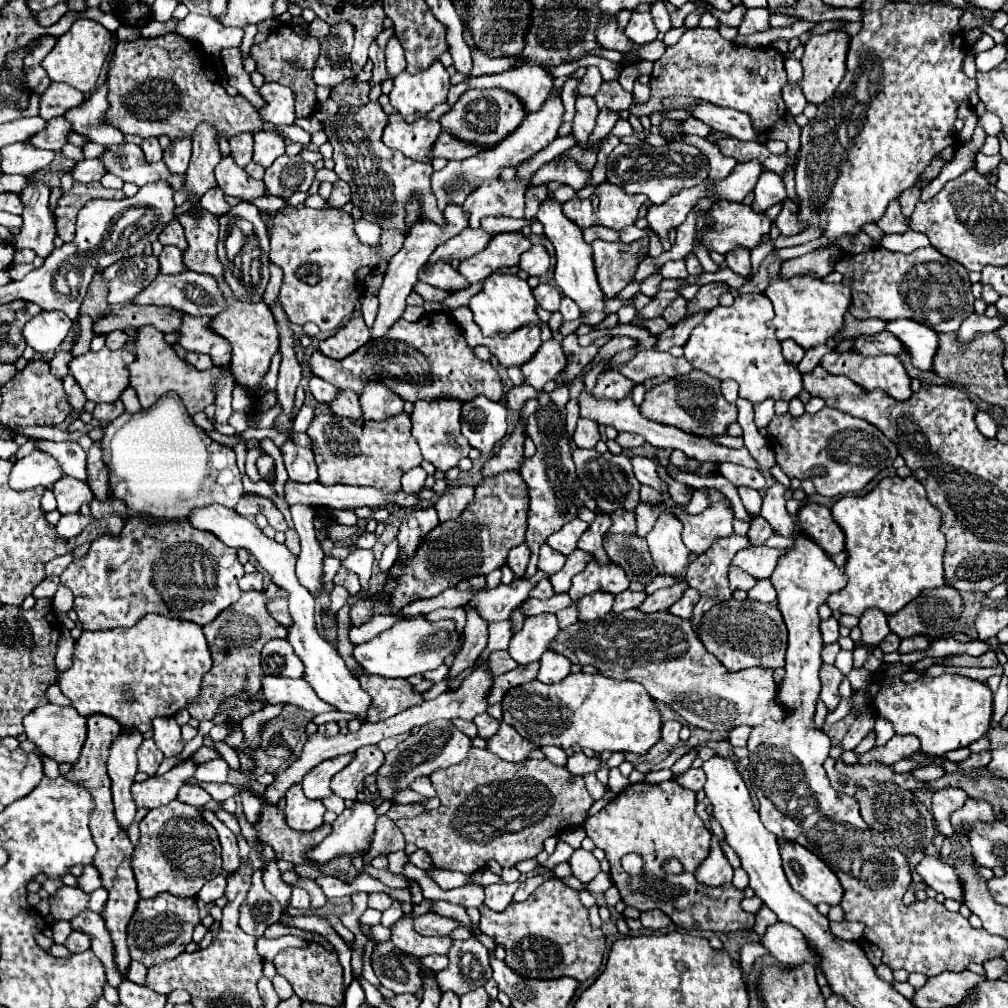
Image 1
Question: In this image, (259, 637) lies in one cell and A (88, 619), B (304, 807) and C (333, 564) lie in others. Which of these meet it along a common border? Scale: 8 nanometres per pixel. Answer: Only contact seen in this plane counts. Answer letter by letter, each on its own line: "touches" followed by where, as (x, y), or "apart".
A: touches (224, 610)
B: apart
C: apart

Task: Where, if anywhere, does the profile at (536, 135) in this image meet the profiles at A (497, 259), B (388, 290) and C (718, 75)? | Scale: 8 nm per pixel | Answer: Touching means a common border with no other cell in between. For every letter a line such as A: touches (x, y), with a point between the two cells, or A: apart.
A: apart
B: touches (452, 203)
C: apart

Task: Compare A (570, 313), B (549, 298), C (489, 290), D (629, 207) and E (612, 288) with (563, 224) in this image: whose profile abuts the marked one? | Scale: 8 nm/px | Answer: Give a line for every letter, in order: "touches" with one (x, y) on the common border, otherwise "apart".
A: touches (574, 302)
B: touches (558, 288)
C: apart
D: touches (570, 219)
E: touches (596, 273)

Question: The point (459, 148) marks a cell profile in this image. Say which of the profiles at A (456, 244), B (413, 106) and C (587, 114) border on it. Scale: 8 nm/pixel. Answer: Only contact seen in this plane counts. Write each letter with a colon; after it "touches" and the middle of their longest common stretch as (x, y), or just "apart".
A: apart
B: apart
C: apart

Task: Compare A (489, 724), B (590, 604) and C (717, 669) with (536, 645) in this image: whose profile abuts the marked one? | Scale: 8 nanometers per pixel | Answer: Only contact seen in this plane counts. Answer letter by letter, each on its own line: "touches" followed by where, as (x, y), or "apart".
A: apart
B: apart
C: touches (553, 638)

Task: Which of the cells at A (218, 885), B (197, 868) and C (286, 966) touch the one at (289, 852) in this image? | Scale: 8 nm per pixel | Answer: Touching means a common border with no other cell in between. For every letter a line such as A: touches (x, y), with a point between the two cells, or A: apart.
A: apart
B: apart
C: apart

